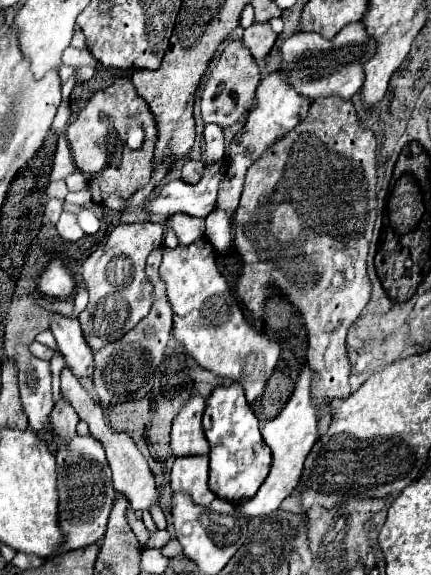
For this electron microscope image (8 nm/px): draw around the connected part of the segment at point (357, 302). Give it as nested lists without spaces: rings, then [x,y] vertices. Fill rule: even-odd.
[[[338,97],[316,99],[310,105],[310,111],[308,111],[306,119],[300,121],[300,125],[294,129],[294,133],[286,133],[286,137],[280,139],[276,145],[272,145],[246,173],[244,191],[242,191],[242,197],[240,197],[240,203],[238,203],[238,211],[236,211],[236,241],[234,241],[234,245],[236,245],[238,255],[244,261],[244,265],[240,269],[240,275],[238,275],[238,281],[236,281],[236,295],[244,303],[244,307],[250,311],[254,321],[262,321],[270,289],[280,289],[284,299],[288,303],[292,303],[302,313],[308,337],[307,364],[314,371],[312,397],[318,403],[328,401],[328,407],[326,407],[326,411],[322,415],[320,433],[324,433],[328,429],[330,419],[332,419],[330,401],[336,399],[336,397],[346,397],[346,395],[352,393],[352,389],[348,385],[350,363],[348,363],[348,353],[346,353],[346,331],[358,319],[360,311],[370,301],[372,287],[370,287],[370,279],[366,275],[366,255],[368,255],[368,245],[370,245],[370,237],[372,237],[372,229],[374,229],[374,219],[376,219],[376,139],[374,139],[372,131],[360,129],[360,123],[356,119],[356,111],[354,111],[352,101],[344,101],[344,99],[338,99]]]

